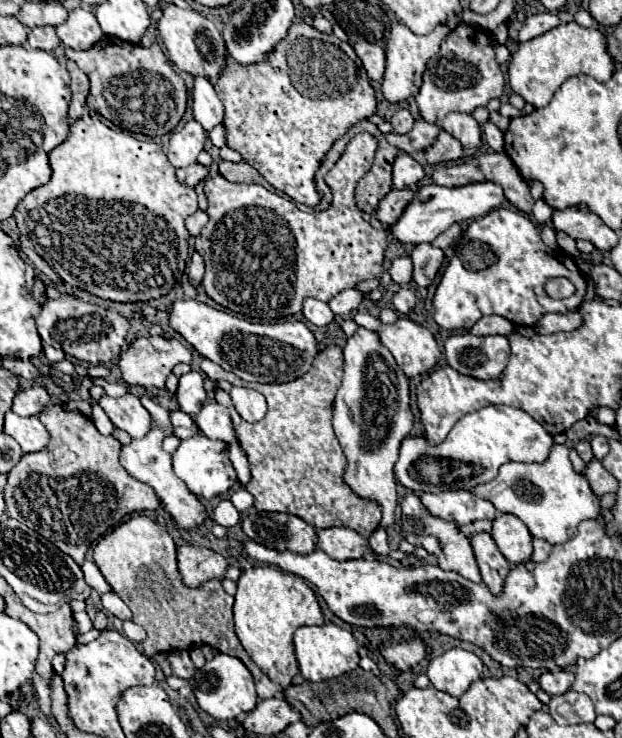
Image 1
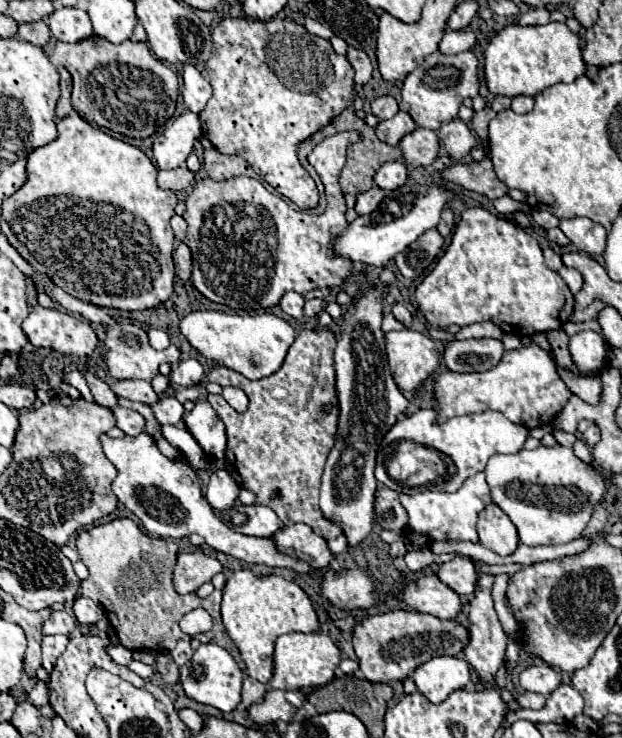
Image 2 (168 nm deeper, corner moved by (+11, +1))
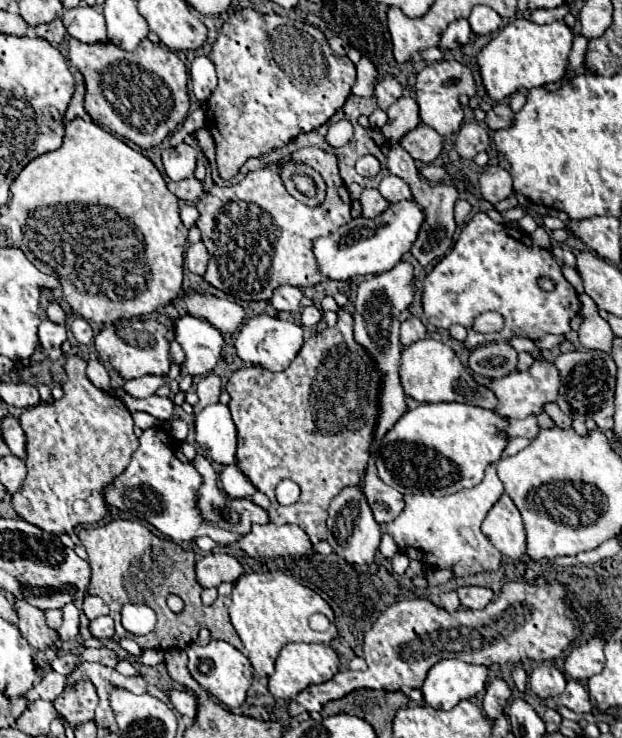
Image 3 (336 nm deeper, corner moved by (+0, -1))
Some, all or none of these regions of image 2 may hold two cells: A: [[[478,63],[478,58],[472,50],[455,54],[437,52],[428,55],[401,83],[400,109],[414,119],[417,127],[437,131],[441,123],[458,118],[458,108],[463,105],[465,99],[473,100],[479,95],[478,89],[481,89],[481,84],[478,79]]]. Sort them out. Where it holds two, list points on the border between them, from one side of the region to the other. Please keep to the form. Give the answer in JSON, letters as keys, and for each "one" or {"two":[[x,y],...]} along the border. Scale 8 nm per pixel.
{"A":"one"}

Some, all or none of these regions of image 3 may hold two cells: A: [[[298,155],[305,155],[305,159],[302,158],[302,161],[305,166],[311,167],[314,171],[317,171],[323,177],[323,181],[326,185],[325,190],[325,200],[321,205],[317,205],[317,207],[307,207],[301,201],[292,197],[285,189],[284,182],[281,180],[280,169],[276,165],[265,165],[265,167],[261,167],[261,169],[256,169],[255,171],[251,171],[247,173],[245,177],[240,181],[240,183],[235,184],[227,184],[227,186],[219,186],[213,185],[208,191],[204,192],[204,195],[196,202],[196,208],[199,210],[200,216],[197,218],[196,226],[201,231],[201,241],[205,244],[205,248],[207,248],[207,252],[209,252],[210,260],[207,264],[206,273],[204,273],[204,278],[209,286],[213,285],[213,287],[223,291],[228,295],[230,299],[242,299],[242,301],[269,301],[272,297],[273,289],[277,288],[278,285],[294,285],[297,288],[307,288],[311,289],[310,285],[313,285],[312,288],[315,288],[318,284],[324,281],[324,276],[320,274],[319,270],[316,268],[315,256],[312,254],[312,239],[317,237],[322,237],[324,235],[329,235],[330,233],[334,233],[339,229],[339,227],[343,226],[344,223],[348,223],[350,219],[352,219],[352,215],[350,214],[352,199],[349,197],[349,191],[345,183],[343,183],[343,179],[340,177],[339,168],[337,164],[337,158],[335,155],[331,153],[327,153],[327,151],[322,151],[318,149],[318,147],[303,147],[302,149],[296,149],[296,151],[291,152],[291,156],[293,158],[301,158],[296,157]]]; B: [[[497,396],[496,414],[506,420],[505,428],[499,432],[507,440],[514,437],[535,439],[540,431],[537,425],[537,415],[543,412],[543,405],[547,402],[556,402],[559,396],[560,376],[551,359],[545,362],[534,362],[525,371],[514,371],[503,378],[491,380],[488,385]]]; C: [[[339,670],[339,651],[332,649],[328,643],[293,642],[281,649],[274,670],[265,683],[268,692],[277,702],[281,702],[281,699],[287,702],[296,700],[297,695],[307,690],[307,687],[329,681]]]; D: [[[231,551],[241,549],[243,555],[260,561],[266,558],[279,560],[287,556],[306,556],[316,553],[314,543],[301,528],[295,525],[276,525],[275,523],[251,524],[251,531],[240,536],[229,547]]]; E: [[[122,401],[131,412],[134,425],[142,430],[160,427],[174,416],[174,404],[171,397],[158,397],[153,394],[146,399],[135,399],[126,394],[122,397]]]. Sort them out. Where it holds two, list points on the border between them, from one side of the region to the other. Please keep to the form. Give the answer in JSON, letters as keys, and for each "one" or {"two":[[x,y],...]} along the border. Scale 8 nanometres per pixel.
{"A":"one","B":{"two":[[536,416],[530,413],[522,418],[507,417],[505,419]]},"C":"one","D":"one","E":{"two":[[131,413],[137,410],[149,412],[163,424]]}}

